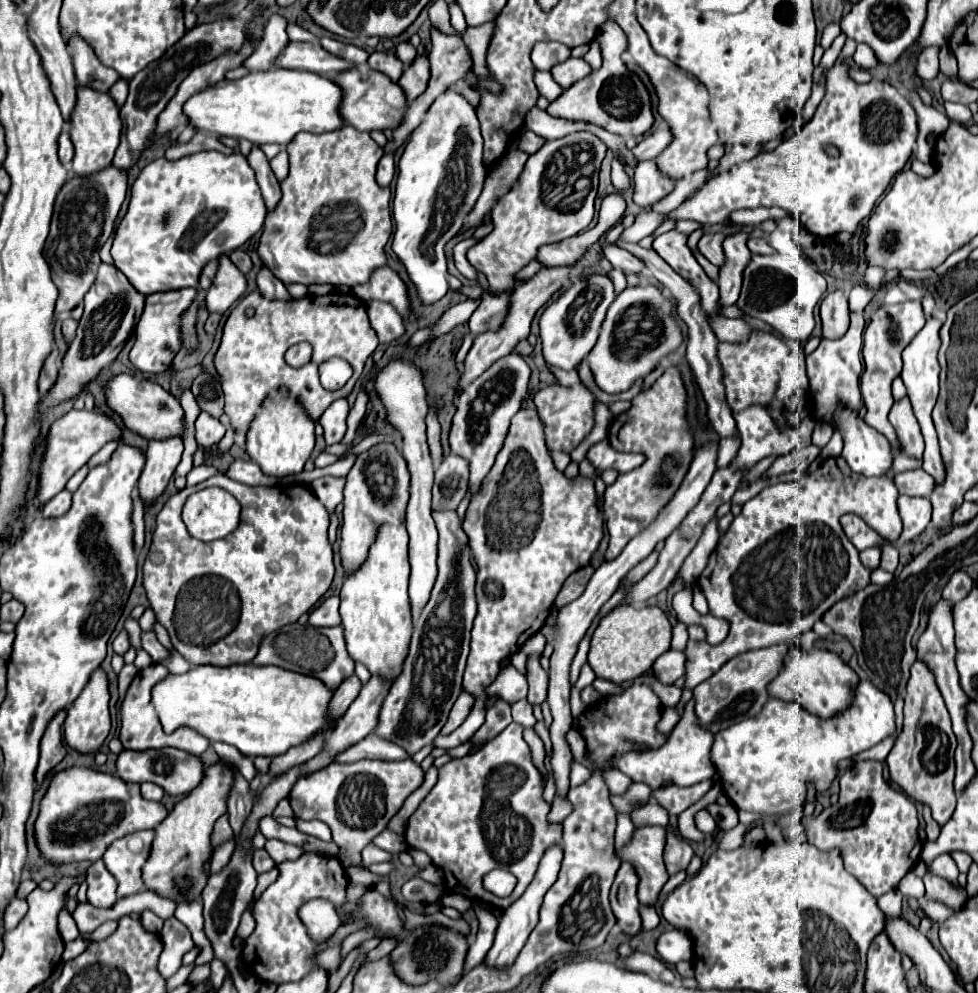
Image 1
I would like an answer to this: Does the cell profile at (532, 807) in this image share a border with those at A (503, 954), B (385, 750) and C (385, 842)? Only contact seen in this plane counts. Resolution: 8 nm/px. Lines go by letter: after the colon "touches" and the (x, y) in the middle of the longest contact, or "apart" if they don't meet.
A: touches (533, 877)
B: apart
C: touches (405, 841)

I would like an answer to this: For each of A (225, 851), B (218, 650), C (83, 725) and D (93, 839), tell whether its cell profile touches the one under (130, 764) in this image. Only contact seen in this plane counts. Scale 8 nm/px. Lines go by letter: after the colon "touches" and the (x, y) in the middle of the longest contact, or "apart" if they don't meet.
A: apart
B: apart
C: apart
D: touches (126, 780)

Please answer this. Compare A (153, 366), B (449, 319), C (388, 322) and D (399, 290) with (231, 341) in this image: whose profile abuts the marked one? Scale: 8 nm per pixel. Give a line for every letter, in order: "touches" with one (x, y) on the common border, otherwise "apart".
A: apart
B: apart
C: touches (371, 324)
D: touches (356, 296)

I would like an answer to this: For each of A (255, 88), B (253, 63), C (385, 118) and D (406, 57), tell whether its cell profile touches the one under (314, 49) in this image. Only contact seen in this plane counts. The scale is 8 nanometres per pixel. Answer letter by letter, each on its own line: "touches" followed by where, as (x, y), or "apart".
A: touches (306, 70)
B: touches (278, 55)
C: touches (343, 71)
D: apart

